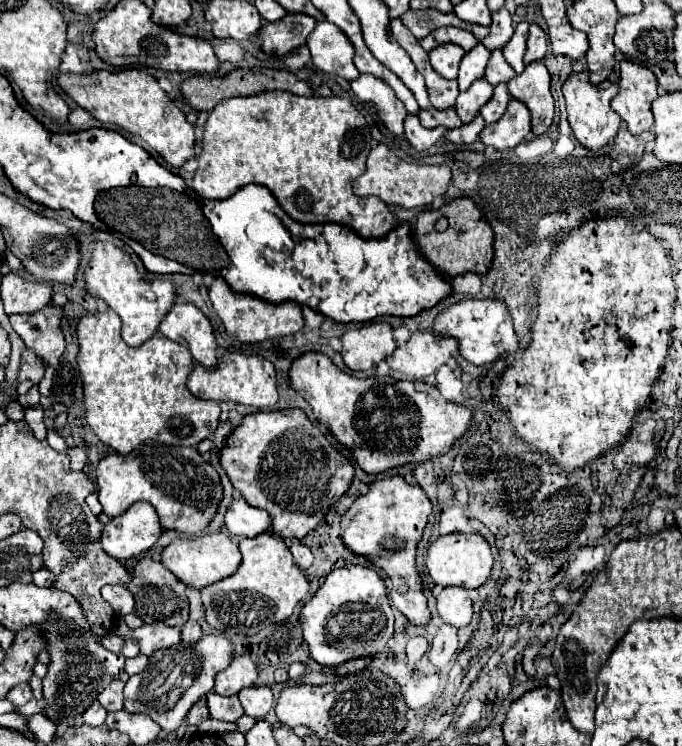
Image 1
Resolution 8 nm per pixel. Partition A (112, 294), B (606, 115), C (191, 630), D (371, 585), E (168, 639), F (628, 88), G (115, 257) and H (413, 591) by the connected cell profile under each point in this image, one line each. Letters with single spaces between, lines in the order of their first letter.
A G
B
C
D
E
F
H

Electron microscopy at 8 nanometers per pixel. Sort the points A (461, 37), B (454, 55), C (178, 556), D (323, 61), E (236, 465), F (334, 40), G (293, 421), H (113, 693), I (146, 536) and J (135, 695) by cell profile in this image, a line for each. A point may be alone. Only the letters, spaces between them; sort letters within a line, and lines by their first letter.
A
B
C
D F
E G
H
I
J

